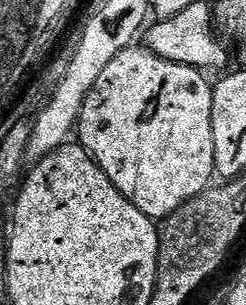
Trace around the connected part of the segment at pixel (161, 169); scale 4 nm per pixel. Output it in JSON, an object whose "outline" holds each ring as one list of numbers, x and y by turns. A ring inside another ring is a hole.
{"outline":[[134,45,113,58,109,62,105,71,98,77,97,83,93,85,92,91,87,95,84,101,83,109,79,114,77,124,77,139,81,146,91,154,92,159,98,163,100,169,111,179,111,184,127,198,133,205,137,205,137,209,141,209,141,213,145,213,150,219,156,221,166,221,169,216,176,211,178,207,184,205,191,199,197,198,201,192,208,190,212,186,213,176,215,175,215,146,213,145,213,90,212,80,207,80,202,70,197,67,191,67,183,73,181,79,167,79,167,71,173,71,173,62,163,60,160,55,146,46]]}

